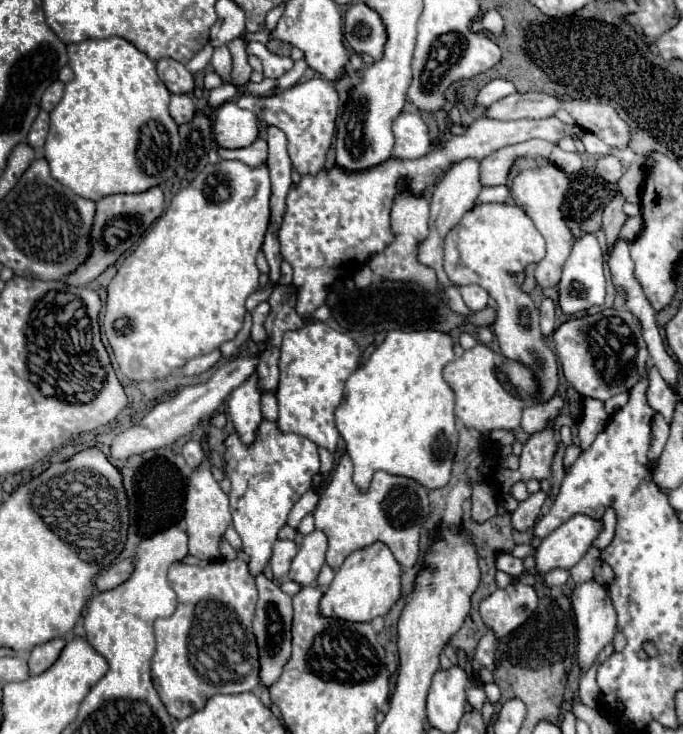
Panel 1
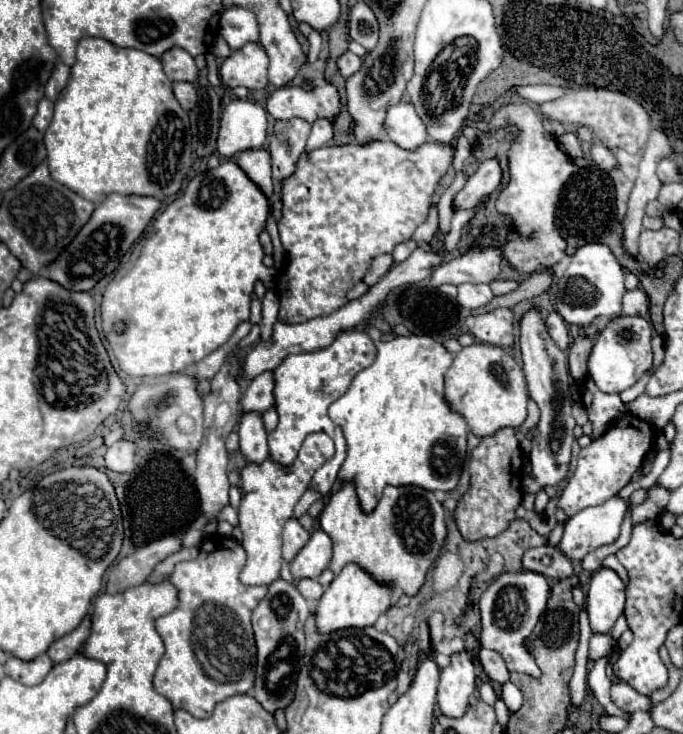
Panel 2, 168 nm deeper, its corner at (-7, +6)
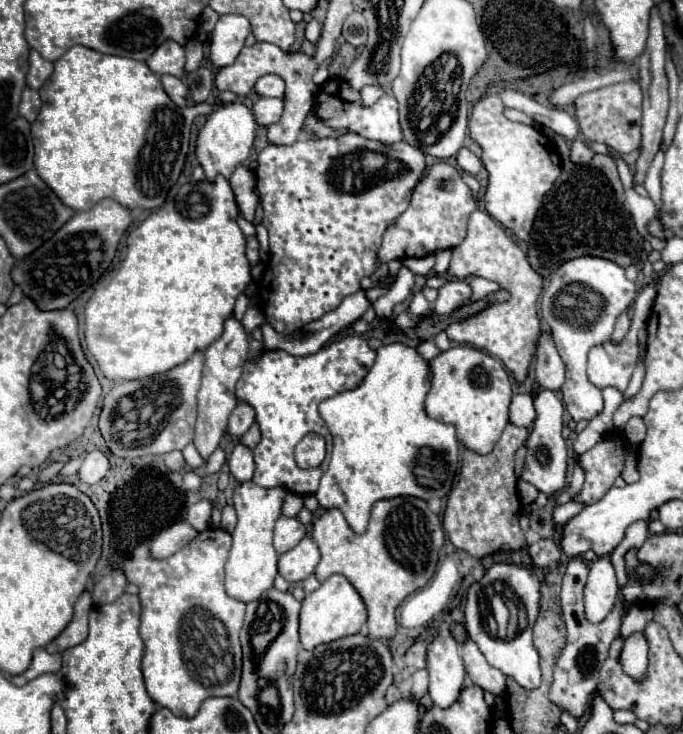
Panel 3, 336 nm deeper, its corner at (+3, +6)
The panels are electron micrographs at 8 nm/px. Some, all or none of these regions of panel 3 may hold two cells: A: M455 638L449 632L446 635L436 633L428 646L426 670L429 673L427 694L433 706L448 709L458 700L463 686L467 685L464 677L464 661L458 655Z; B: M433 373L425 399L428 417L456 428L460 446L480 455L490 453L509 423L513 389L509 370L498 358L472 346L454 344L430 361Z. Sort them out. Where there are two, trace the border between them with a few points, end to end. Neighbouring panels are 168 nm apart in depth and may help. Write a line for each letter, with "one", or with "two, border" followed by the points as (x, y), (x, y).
A: one
B: one

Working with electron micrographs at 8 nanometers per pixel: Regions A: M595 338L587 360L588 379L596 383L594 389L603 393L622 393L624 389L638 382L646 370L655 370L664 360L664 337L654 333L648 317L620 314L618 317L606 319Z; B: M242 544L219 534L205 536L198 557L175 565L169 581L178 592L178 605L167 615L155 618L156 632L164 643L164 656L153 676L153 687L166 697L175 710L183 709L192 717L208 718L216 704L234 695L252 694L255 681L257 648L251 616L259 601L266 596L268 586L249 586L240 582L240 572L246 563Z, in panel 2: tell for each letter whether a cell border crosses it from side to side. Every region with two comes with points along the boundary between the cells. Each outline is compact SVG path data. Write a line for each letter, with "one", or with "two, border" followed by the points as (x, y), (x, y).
A: two, border (654, 333), (650, 340), (653, 367)
B: one

